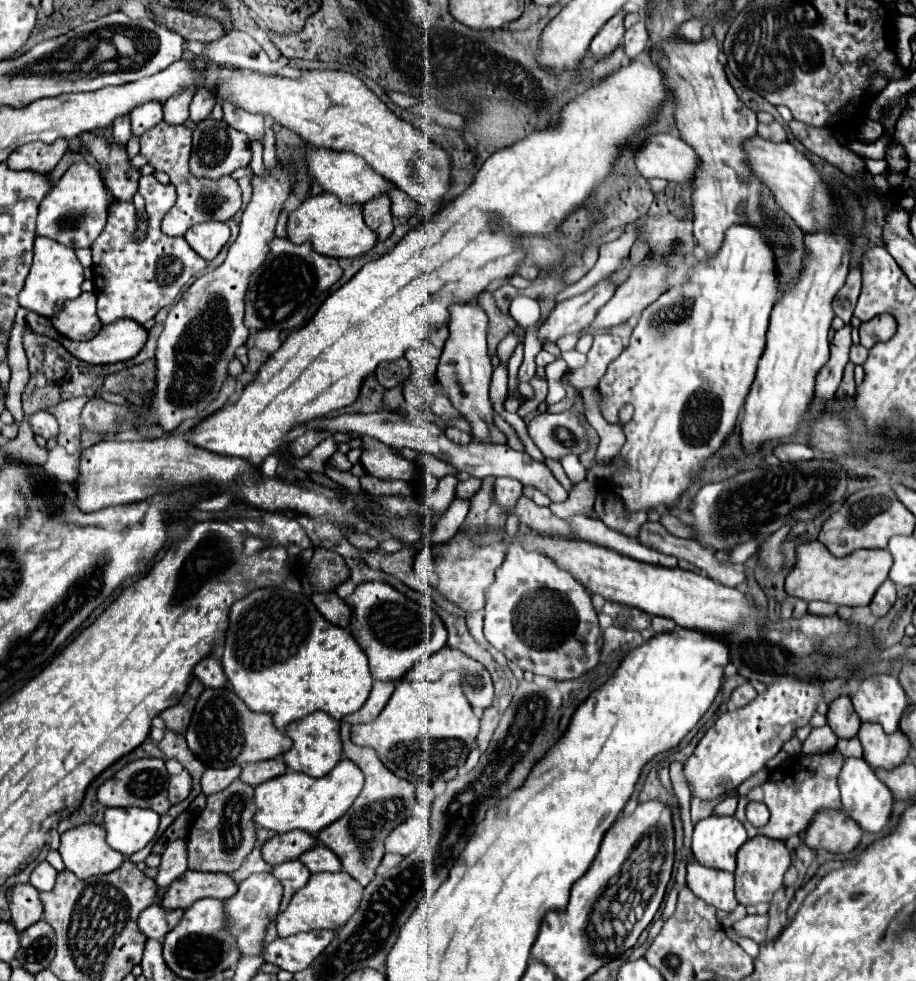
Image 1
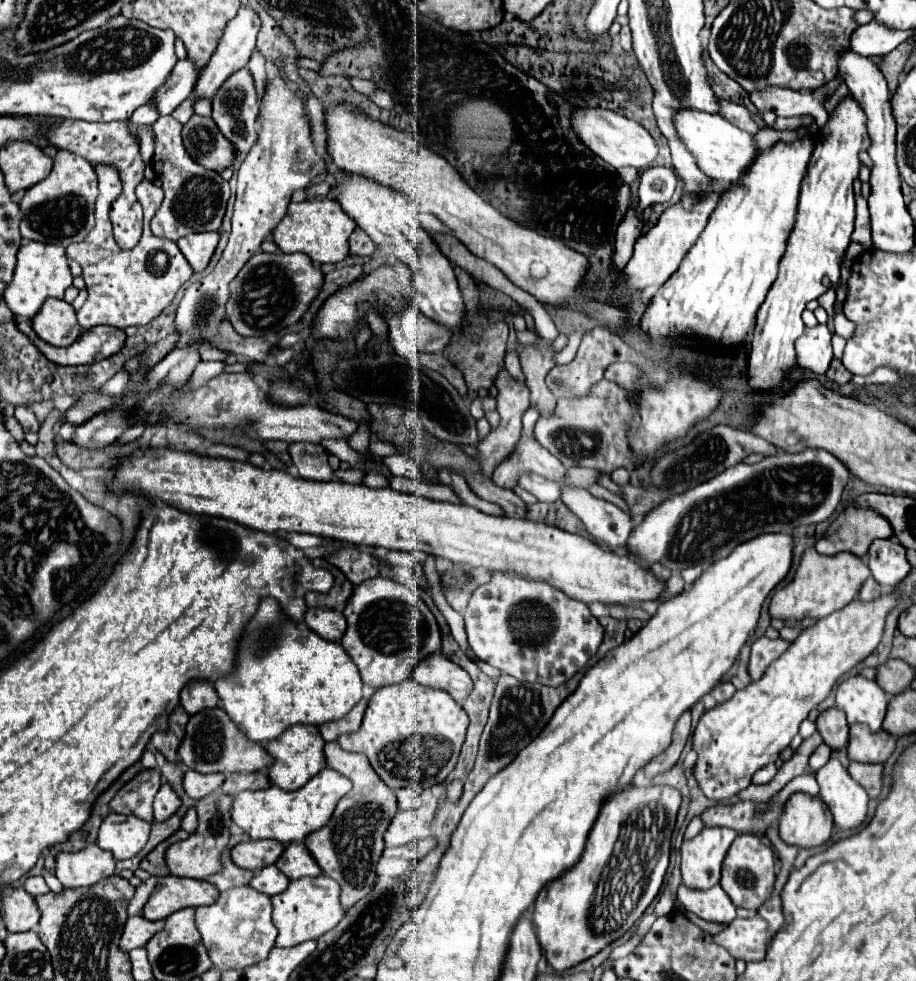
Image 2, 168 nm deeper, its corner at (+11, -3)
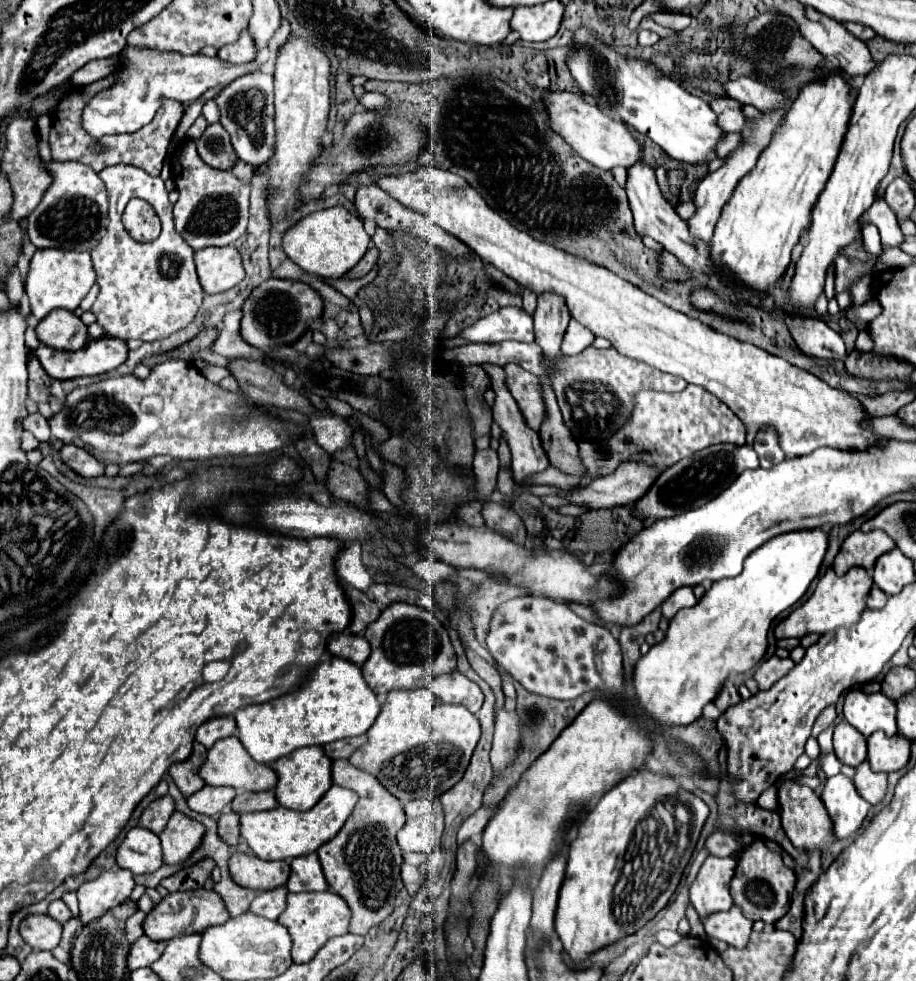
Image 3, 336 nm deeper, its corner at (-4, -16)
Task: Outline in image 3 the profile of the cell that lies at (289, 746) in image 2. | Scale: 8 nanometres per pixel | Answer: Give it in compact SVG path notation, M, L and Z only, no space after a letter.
M299 748L299 752L291 752L291 756L285 756L283 760L277 760L275 764L271 764L271 768L279 776L279 782L275 788L279 804L291 810L311 810L311 806L315 806L333 784L331 764L333 762L323 752L323 748Z

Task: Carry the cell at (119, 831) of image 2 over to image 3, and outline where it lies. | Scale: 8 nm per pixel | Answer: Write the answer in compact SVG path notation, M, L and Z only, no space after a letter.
M141 826L131 828L117 850L117 864L133 874L155 872L163 864L159 836Z

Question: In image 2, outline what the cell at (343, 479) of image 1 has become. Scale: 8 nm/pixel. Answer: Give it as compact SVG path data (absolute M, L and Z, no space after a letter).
M290 443L288 453L300 477L312 481L332 479L332 469L328 465L328 451L318 443Z

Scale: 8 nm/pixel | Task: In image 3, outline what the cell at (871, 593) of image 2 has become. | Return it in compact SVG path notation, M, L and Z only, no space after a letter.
M873 586L871 594L867 598L867 608L883 608L885 604L887 604L887 594L881 588Z

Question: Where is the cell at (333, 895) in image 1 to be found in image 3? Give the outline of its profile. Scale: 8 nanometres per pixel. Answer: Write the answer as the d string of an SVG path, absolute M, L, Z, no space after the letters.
M301 892L301 894L289 894L287 896L287 908L279 916L279 922L289 930L293 938L293 962L295 964L305 964L311 962L313 956L323 948L323 944L335 936L343 936L349 932L349 920L351 920L351 910L347 908L347 902L331 892Z

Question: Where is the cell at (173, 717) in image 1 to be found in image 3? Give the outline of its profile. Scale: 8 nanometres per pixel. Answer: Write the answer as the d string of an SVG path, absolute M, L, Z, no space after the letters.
M193 742L193 752L187 760L183 762L175 762L169 768L171 778L175 780L175 784L179 786L179 790L183 792L183 796L191 796L193 792L201 790L205 784L199 778L199 766L205 762L207 756L207 748L203 748L203 744Z

